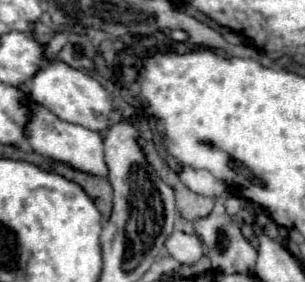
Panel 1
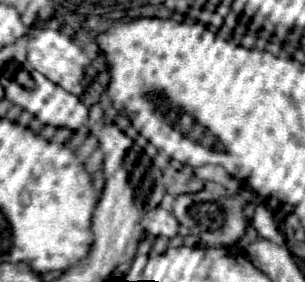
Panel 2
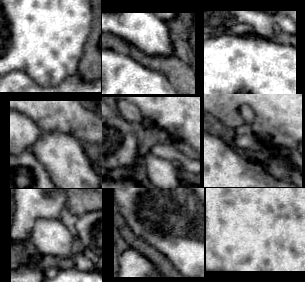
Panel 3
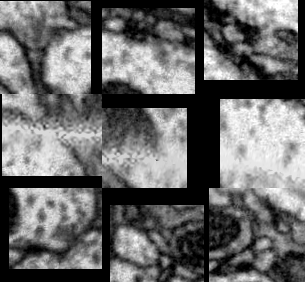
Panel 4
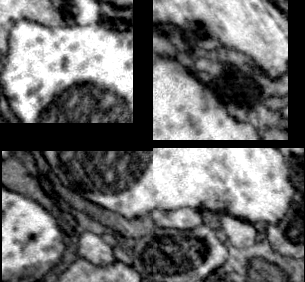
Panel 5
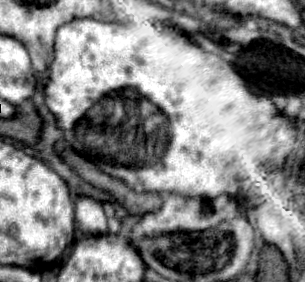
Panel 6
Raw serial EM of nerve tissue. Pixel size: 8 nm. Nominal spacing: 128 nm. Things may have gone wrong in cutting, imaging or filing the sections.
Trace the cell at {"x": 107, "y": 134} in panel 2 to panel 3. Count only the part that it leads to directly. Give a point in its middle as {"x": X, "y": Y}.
{"x": 36, "y": 196}

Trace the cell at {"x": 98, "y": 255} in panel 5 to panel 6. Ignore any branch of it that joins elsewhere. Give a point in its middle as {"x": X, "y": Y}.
{"x": 90, "y": 216}

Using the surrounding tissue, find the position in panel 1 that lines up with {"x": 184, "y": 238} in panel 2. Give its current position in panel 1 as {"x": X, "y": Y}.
{"x": 192, "y": 260}

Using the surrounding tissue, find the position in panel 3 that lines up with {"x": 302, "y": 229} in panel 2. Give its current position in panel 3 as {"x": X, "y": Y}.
{"x": 194, "y": 164}

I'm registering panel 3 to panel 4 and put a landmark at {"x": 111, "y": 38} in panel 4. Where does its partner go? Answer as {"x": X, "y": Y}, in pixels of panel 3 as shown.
{"x": 234, "y": 38}

